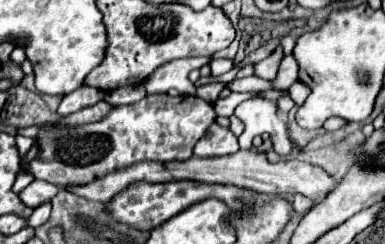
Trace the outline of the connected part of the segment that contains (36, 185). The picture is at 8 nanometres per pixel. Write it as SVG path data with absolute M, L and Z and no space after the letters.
M35 179L19 193L19 197L28 207L34 209L40 203L51 201L58 191L59 189L55 185Z

